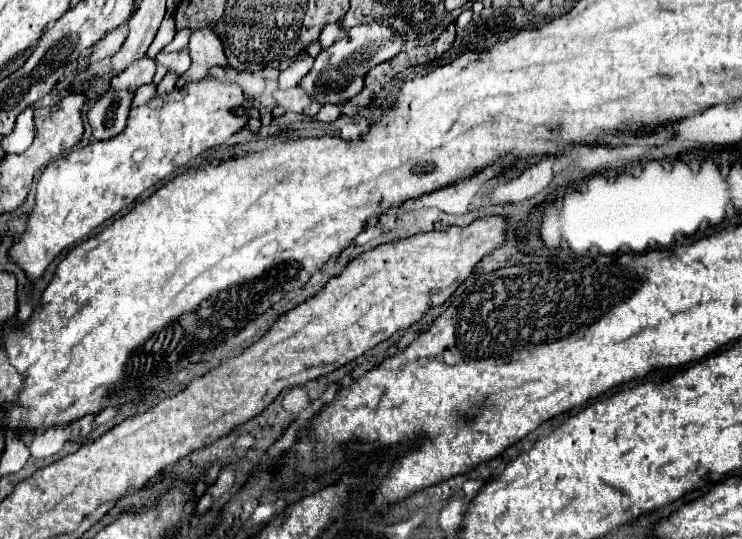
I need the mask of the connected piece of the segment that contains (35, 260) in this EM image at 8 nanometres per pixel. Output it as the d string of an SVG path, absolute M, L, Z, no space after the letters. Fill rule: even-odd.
M207 76L205 80L187 82L183 88L175 88L165 96L155 96L143 106L133 106L129 112L127 126L123 132L119 132L119 136L113 136L109 140L95 140L83 148L75 148L73 152L53 160L43 170L37 182L37 204L29 216L27 232L17 244L13 244L9 256L23 268L27 278L35 282L63 248L71 246L73 242L79 242L81 238L87 238L107 218L113 218L117 212L127 208L131 204L129 200L137 200L145 190L175 172L177 166L191 162L203 150L223 144L235 132L245 128L249 118L237 116L233 114L233 110L247 108L247 102L249 98L245 96L239 84L227 84L213 76Z

